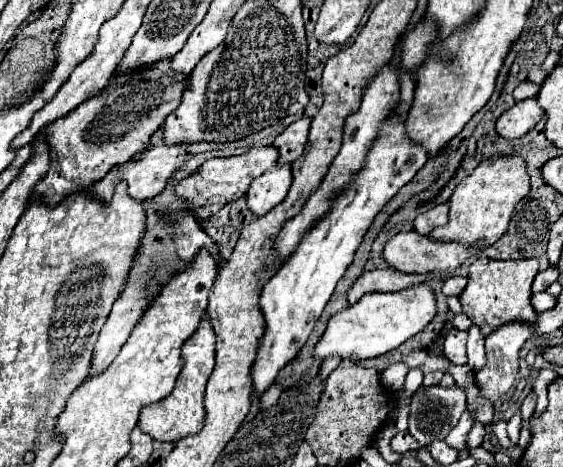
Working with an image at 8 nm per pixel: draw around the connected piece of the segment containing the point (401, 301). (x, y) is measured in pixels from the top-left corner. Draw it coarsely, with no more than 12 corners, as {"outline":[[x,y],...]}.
{"outline":[[428,282],[336,312],[314,360],[398,348],[434,318]]}

